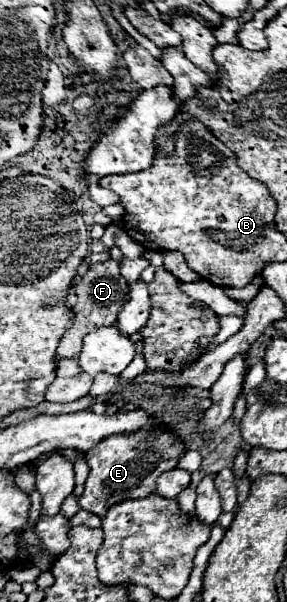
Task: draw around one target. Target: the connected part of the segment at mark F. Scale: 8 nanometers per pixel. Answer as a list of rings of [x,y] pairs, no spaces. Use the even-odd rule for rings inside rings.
[[[108,259],[104,263],[90,265],[88,273],[76,281],[74,293],[76,293],[78,301],[72,307],[74,309],[72,327],[64,333],[64,339],[58,345],[56,361],[60,361],[60,359],[76,359],[78,351],[82,349],[82,337],[86,333],[90,333],[92,329],[110,327],[110,325],[116,323],[116,315],[118,315],[120,307],[124,305],[124,301],[128,299],[128,281],[120,275],[120,263],[114,261],[114,259]]]

